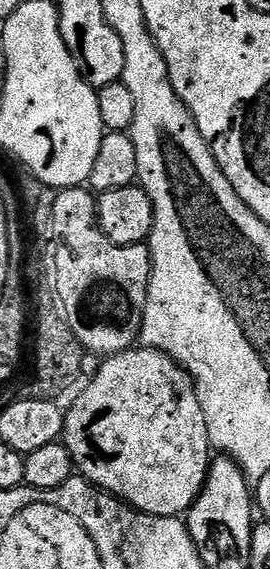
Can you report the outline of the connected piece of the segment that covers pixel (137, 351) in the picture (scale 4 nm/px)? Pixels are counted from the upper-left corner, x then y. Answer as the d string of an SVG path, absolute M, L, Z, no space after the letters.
M143 345L137 346L131 351L107 356L101 363L104 364L97 369L96 376L85 385L84 392L73 401L72 408L70 406L67 408L64 416L62 442L64 448L70 453L75 470L96 487L101 487L103 491L109 491L111 495L121 499L129 507L141 511L144 515L183 516L193 501L200 496L210 466L210 444L206 429L206 417L202 413L202 405L196 396L196 385L192 381L192 376L166 353L155 351L152 347Z

